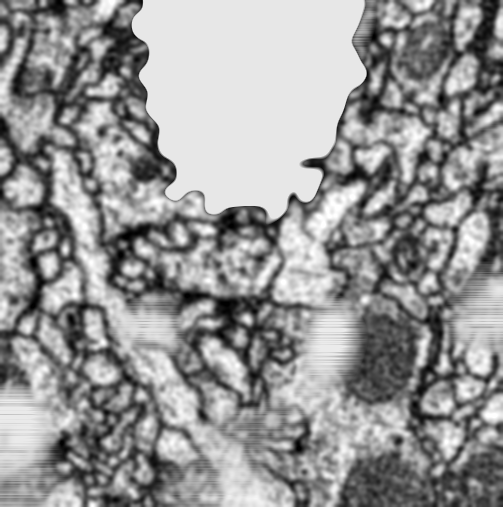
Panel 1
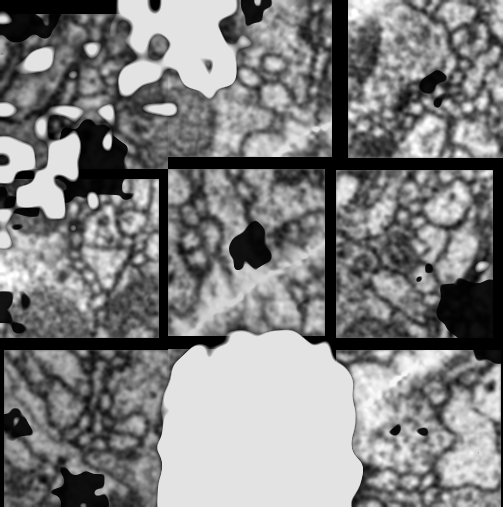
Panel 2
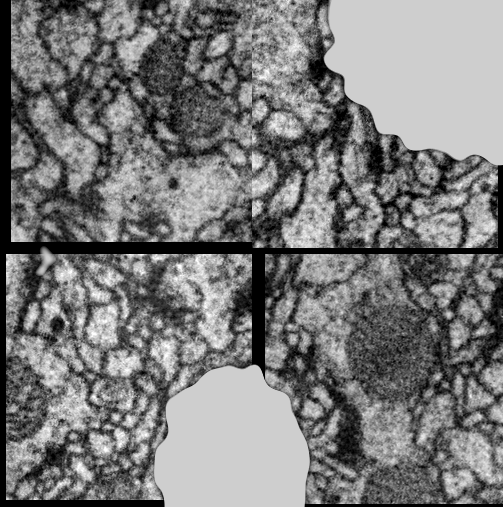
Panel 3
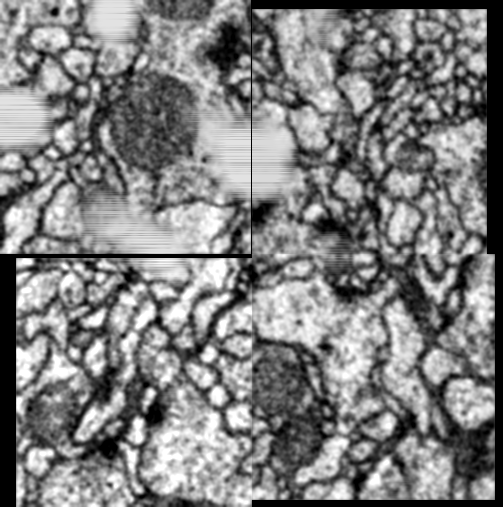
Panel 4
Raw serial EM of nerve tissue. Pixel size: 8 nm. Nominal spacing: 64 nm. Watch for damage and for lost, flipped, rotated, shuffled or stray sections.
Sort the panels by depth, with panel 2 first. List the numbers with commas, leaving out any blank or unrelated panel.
2, 1, 4, 3

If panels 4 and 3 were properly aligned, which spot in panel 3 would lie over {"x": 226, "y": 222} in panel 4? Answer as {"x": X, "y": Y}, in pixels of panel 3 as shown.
{"x": 296, "y": 274}

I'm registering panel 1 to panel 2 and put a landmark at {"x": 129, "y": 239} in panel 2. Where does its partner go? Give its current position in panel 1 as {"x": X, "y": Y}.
{"x": 467, "y": 403}

